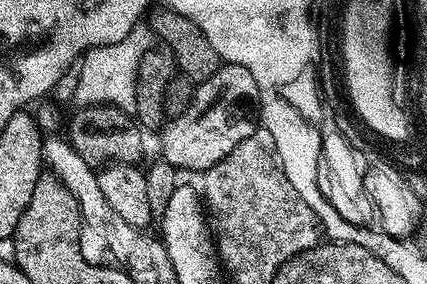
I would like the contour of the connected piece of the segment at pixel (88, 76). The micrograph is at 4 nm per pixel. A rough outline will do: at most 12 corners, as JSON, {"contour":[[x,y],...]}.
{"contour":[[137,26],[79,61],[75,103],[136,110],[136,71],[154,47]]}

